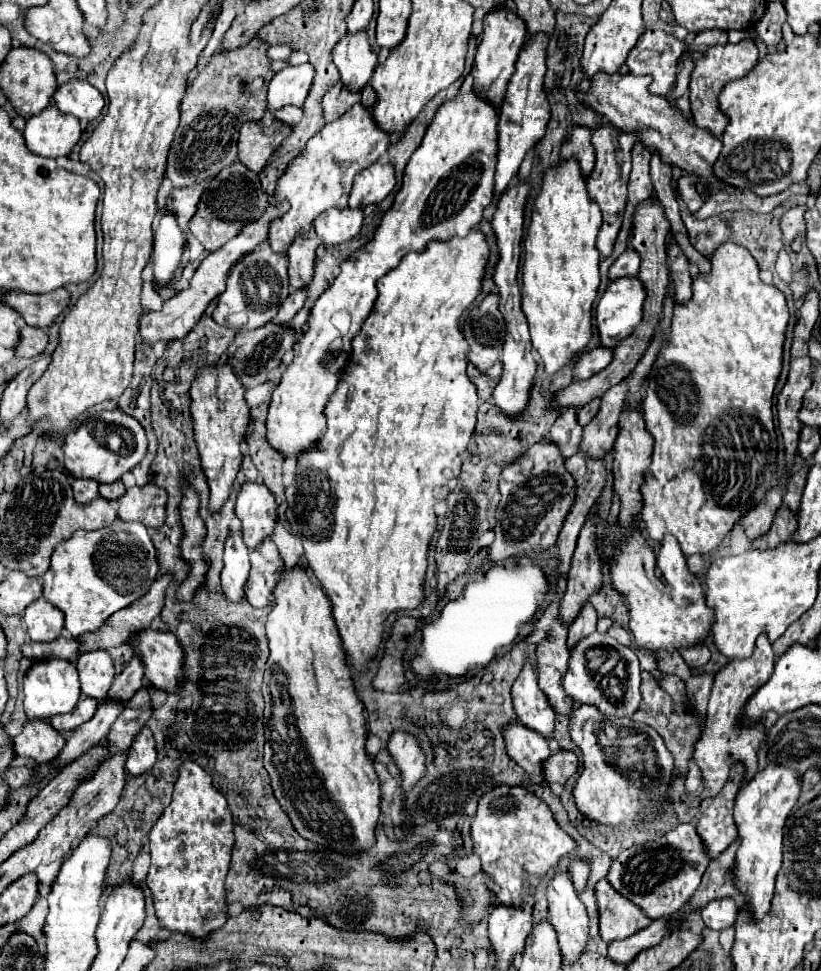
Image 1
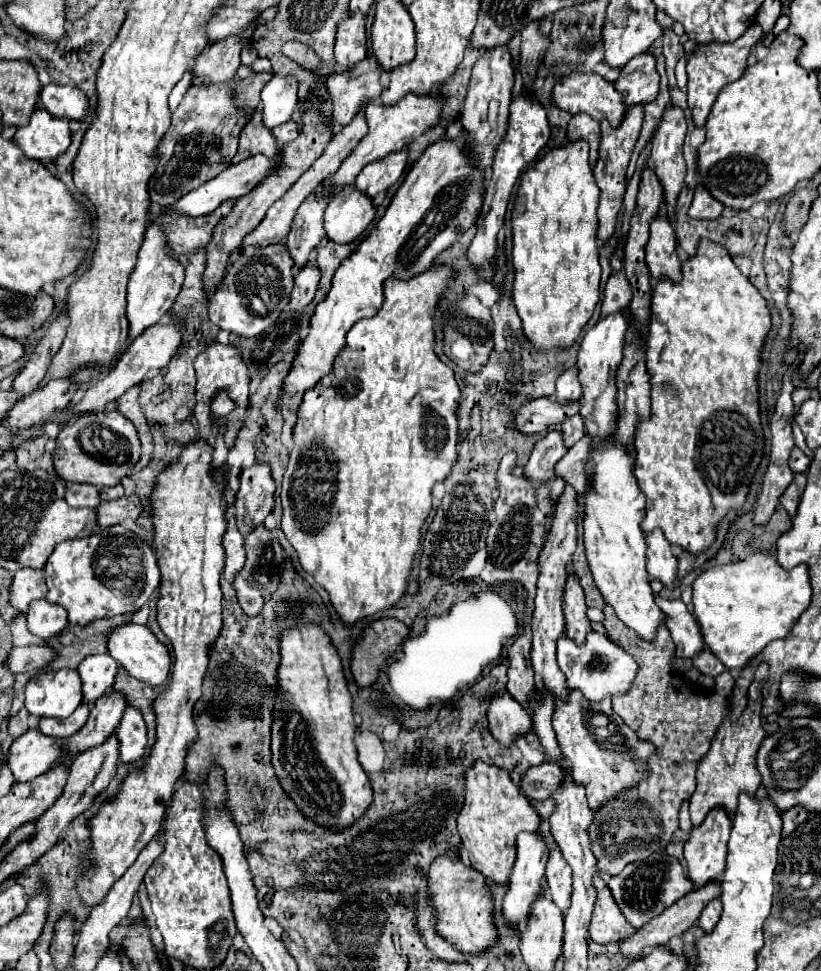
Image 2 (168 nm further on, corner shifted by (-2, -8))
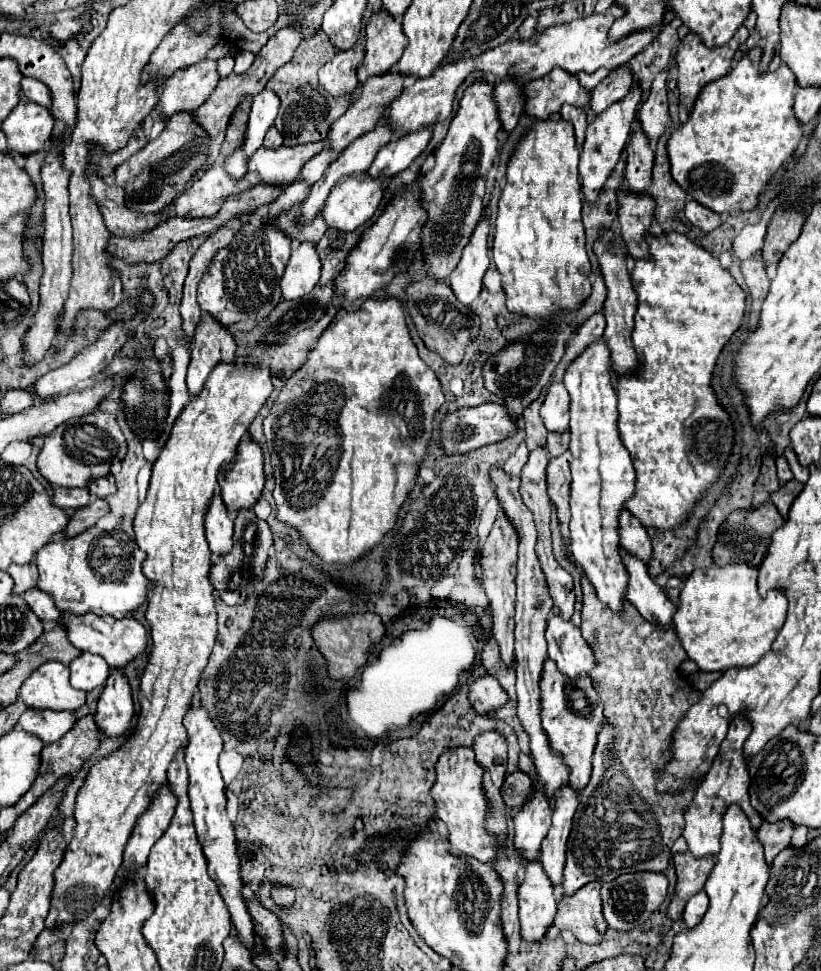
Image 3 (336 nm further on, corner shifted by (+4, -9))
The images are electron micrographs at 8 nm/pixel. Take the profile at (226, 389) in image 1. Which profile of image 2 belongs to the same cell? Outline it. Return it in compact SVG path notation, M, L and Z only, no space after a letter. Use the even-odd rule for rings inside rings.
M214 341L206 351L202 351L196 357L194 369L196 369L196 379L198 379L196 381L196 407L194 407L194 419L198 421L198 437L212 445L212 449L214 449L212 465L214 467L226 467L228 451L234 445L234 441L238 437L238 431L242 429L242 423L244 423L242 419L244 419L244 413L248 409L250 375L248 375L248 369L244 367L244 363L240 359L240 351L232 345L220 345L218 341ZM220 391L226 391L230 395L230 399L236 403L236 409L230 413L230 417L224 423L224 427L226 427L224 433L220 433L218 425L212 423L212 409L210 409L216 393L220 393Z

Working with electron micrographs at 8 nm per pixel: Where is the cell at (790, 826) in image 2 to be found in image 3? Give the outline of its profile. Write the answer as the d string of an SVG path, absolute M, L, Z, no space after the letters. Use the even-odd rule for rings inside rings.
M788 820L774 822L774 824L762 822L762 826L758 830L758 840L764 846L764 858L766 858L768 866L772 866L778 852L782 852L784 848L790 846L792 832L794 832L794 826Z

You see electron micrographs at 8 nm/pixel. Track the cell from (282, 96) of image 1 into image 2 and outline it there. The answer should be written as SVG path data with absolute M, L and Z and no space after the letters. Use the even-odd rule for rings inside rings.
M274 75L266 87L262 89L262 103L264 103L264 125L274 129L290 121L296 105L298 105L298 79L294 75Z

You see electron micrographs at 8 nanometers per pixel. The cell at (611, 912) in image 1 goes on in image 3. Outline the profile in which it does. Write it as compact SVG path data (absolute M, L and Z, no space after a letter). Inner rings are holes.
M590 882L574 896L562 898L554 926L572 932L584 944L600 944L606 932L606 922L600 910L600 886L600 882Z

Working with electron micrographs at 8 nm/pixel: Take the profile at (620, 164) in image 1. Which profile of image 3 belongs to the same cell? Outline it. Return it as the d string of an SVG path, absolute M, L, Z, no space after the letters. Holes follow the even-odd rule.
M634 80L630 92L622 100L614 102L610 108L600 112L586 128L586 140L580 148L580 178L582 178L582 192L590 204L596 202L596 198L602 190L602 184L606 182L606 178L610 176L610 172L614 170L614 166L620 158L620 152L630 136L630 124L636 116L640 98L642 98L642 90L640 90L638 80Z

